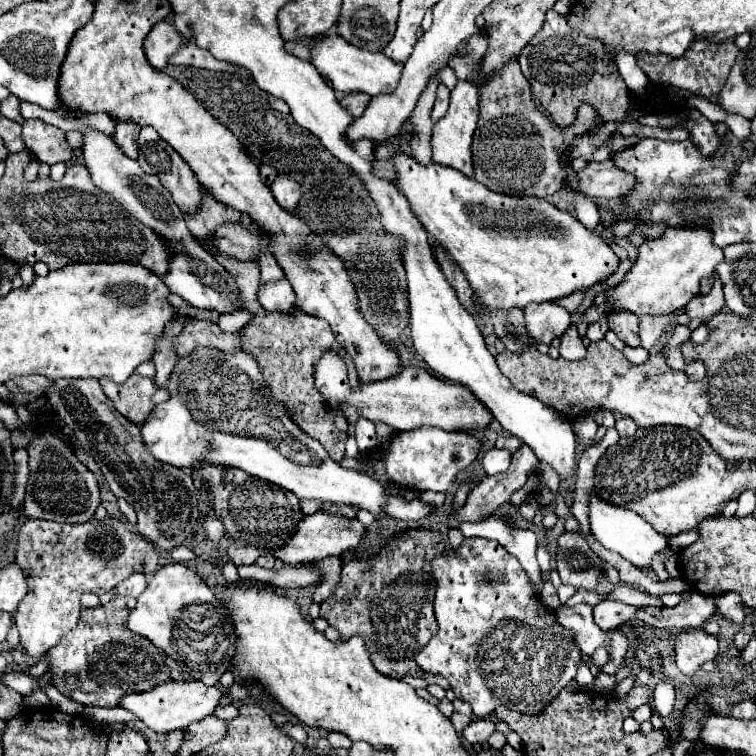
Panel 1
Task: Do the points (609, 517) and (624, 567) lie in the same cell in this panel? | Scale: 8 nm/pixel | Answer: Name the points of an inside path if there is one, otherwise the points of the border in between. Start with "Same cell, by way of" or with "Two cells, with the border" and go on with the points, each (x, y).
Two cells, with the border (591, 533), (604, 548), (620, 554), (622, 558), (631, 562), (634, 566), (645, 570)

